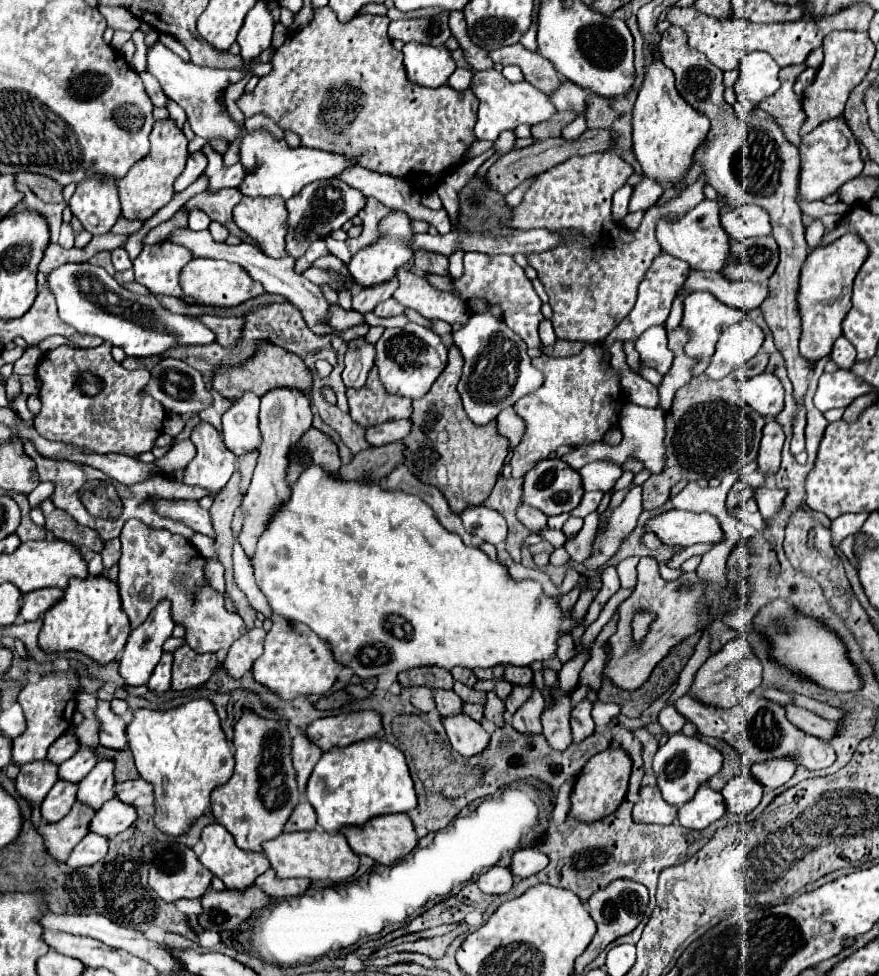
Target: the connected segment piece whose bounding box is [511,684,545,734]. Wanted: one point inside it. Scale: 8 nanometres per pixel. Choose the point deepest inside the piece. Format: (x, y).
(526, 719)

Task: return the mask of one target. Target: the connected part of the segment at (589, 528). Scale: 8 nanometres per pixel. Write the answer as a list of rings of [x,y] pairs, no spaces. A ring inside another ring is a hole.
[[[597,511],[591,512],[585,518],[585,526],[577,534],[577,538],[565,542],[565,550],[569,552],[573,562],[585,564],[585,560],[589,560],[589,556],[593,552],[593,540],[595,540],[595,534],[597,534],[597,522],[599,522],[599,514]]]

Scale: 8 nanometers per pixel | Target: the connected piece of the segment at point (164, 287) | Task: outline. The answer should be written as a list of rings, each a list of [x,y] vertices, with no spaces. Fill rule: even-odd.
[[[171,242],[143,246],[141,254],[133,260],[135,282],[147,286],[155,294],[185,298],[187,304],[193,304],[193,300],[187,298],[179,286],[179,270],[191,258],[193,254],[187,248]]]

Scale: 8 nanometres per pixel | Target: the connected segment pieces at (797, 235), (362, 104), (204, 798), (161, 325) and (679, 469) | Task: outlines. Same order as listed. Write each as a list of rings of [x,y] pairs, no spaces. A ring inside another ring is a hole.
[[[669,26],[663,32],[661,60],[665,62],[667,68],[673,70],[677,92],[683,96],[683,100],[689,106],[693,106],[697,112],[705,114],[711,122],[705,140],[701,142],[701,146],[693,156],[693,162],[699,162],[703,168],[701,176],[705,178],[705,182],[717,190],[719,200],[725,208],[733,210],[743,204],[757,204],[765,208],[771,216],[773,238],[779,244],[781,260],[775,274],[769,278],[771,296],[769,300],[765,300],[765,304],[761,304],[761,312],[773,332],[777,350],[785,358],[789,378],[795,386],[795,396],[801,398],[807,392],[807,376],[811,372],[811,366],[797,350],[797,342],[801,336],[801,318],[797,316],[795,296],[797,296],[801,264],[807,258],[805,226],[801,222],[803,212],[797,200],[799,166],[801,166],[799,146],[787,144],[779,124],[761,108],[751,110],[747,120],[739,120],[733,106],[727,104],[723,98],[725,92],[723,72],[717,66],[713,66],[701,52],[687,46],[687,34],[681,28]]]
[[[323,6],[323,8],[317,8],[315,10],[315,18],[309,26],[301,28],[301,30],[295,30],[287,36],[285,44],[281,48],[275,50],[275,56],[271,60],[273,64],[273,70],[269,76],[261,78],[259,84],[255,86],[253,92],[243,92],[243,96],[237,100],[237,106],[241,108],[241,112],[249,118],[249,116],[255,116],[255,114],[265,114],[269,116],[271,120],[277,122],[277,126],[281,130],[291,130],[295,132],[299,138],[301,138],[301,144],[309,146],[309,148],[323,148],[323,150],[333,150],[333,152],[341,152],[349,154],[353,152],[353,156],[359,156],[359,164],[363,168],[369,168],[369,170],[377,170],[377,172],[389,172],[389,174],[395,174],[395,176],[407,176],[407,174],[413,174],[413,172],[423,172],[425,178],[423,180],[417,180],[417,186],[423,188],[429,184],[429,178],[431,182],[437,182],[441,178],[441,174],[445,174],[449,168],[453,168],[455,164],[459,164],[463,160],[463,154],[465,150],[471,146],[471,142],[475,140],[473,136],[473,126],[475,126],[475,116],[477,116],[477,98],[471,90],[465,90],[465,92],[455,92],[451,86],[439,86],[439,88],[423,88],[423,86],[417,86],[417,84],[411,84],[405,76],[405,68],[403,68],[403,54],[399,50],[393,48],[389,36],[387,36],[387,26],[389,26],[389,18],[387,16],[371,16],[371,14],[359,14],[355,16],[351,22],[339,22],[335,12],[329,8],[329,6]],[[325,138],[361,138],[363,146],[361,148],[355,148],[355,144],[331,144],[331,142],[325,142]]]
[[[195,698],[187,704],[181,704],[177,708],[169,710],[149,710],[149,708],[137,708],[133,712],[133,720],[129,722],[127,730],[127,742],[135,756],[135,766],[143,780],[151,782],[155,786],[155,824],[159,830],[171,836],[179,836],[187,832],[193,820],[197,820],[209,806],[209,794],[217,784],[225,784],[229,776],[233,774],[233,752],[229,748],[229,742],[221,730],[221,722],[217,716],[217,710],[209,698]]]
[[[65,264],[47,276],[47,286],[53,292],[59,318],[81,334],[99,336],[113,346],[121,346],[127,356],[159,356],[171,346],[209,344],[215,340],[213,332],[195,318],[167,312],[153,296],[137,296],[115,282],[105,268],[85,264]]]
[[[759,352],[719,382],[713,382],[701,374],[693,376],[691,382],[677,390],[669,416],[665,416],[665,468],[645,480],[643,508],[659,508],[679,480],[723,478],[725,474],[741,470],[747,462],[757,458],[765,418],[759,412],[751,412],[751,408],[739,400],[739,380],[761,374],[765,366],[767,354]]]

